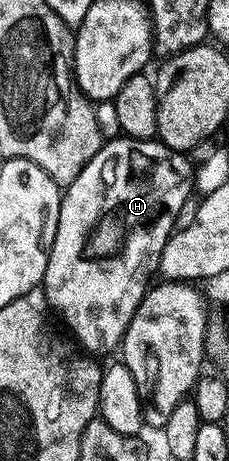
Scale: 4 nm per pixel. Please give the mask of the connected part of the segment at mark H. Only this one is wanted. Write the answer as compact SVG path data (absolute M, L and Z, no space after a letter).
M122 134L106 139L95 158L83 166L75 182L64 189L43 289L50 306L73 331L72 339L86 353L102 358L108 352L116 353L120 349L127 326L151 287L153 272L155 276L160 269L163 246L167 246L177 228L179 210L190 201L193 172L194 165L189 163L186 153L169 148L160 139L133 139Z

